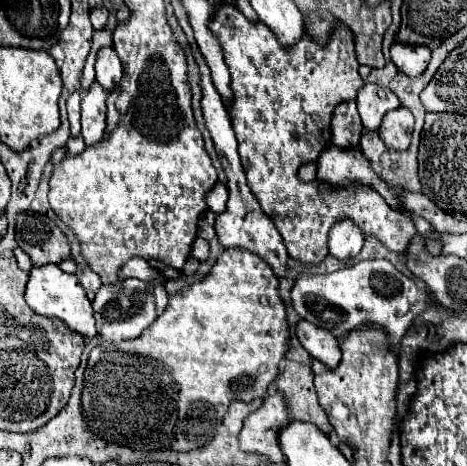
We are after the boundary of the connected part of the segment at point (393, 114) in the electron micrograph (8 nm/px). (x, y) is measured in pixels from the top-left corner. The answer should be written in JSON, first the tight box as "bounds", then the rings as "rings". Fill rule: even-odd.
{"bounds":[379,107,413,151],"rings":[[[405,107],[389,111],[379,129],[379,137],[383,139],[383,143],[395,151],[407,149],[411,145],[411,133],[413,133],[413,113]]]}

